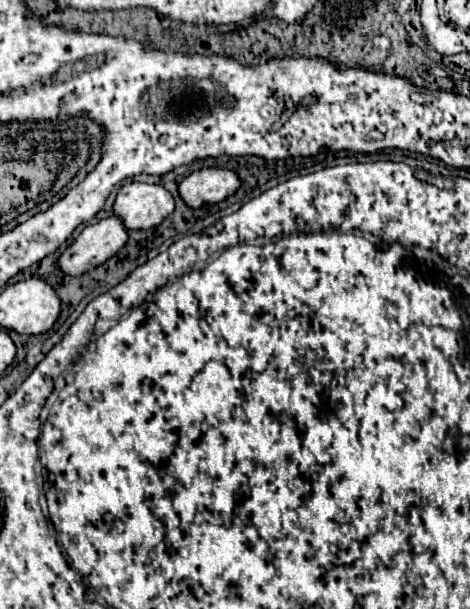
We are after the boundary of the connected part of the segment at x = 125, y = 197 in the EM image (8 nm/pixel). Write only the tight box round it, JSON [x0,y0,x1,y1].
[114,182,174,230]

